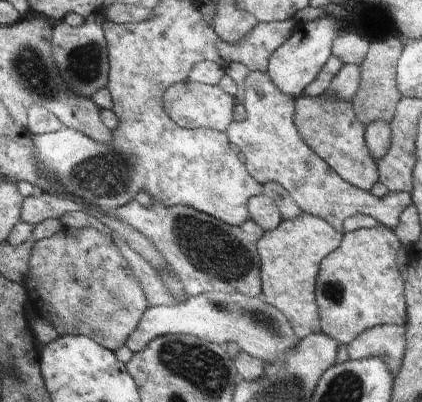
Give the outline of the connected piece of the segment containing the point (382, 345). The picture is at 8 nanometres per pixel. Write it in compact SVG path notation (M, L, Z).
M398 325L375 326L362 331L347 346L349 360L379 356L388 363L395 377L400 370L406 350L406 329Z

